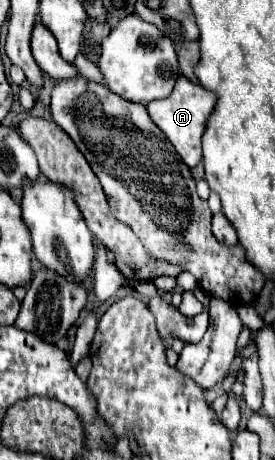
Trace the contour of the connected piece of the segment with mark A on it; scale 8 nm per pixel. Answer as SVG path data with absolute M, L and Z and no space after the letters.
M184 75L178 77L174 91L166 97L166 99L156 99L146 103L148 115L150 119L162 129L162 133L168 137L168 141L174 145L174 149L178 151L178 155L182 157L182 161L192 169L198 165L198 161L202 159L202 147L200 147L200 137L206 125L206 119L210 117L210 113L214 111L216 105L216 95L208 89L204 89L198 83L188 81Z

